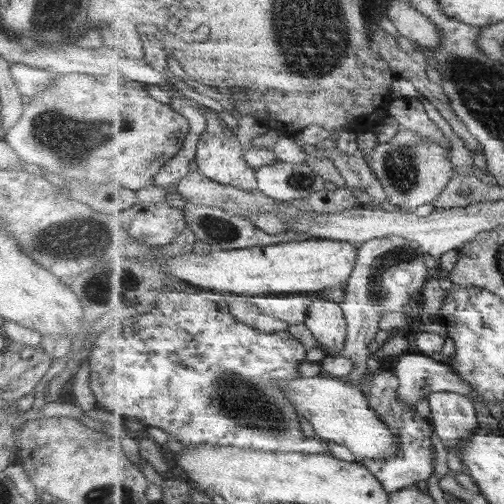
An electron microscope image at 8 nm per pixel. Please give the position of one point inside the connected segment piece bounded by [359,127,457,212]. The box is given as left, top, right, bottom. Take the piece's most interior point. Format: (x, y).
(414, 169)

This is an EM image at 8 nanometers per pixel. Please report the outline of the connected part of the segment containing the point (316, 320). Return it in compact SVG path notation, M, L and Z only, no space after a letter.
M315 300L305 307L305 318L302 322L315 336L317 348L325 352L333 351L333 355L341 354L340 350L348 342L348 321L341 304Z

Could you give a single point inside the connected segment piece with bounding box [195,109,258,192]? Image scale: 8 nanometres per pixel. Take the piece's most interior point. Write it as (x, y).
(220, 156)

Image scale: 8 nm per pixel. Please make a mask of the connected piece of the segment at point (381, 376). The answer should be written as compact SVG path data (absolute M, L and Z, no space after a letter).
M383 370L375 375L367 375L362 384L363 390L367 390L368 401L371 407L383 416L384 423L393 429L393 433L399 434L401 450L397 456L380 459L363 459L362 462L384 484L385 490L390 493L409 488L427 480L433 474L434 447L431 445L431 421L430 417L419 416L414 406L408 406L400 400L399 376L393 372Z

